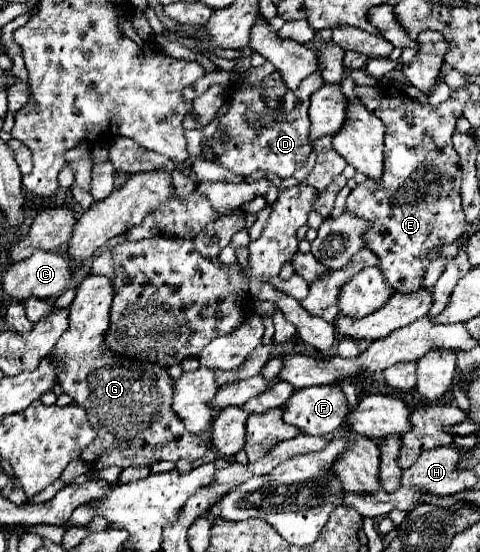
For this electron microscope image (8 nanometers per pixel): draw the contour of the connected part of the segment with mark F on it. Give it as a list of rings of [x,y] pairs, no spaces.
[[[339,385],[305,387],[293,393],[285,405],[285,423],[299,427],[307,435],[333,433],[349,413],[347,397]]]

